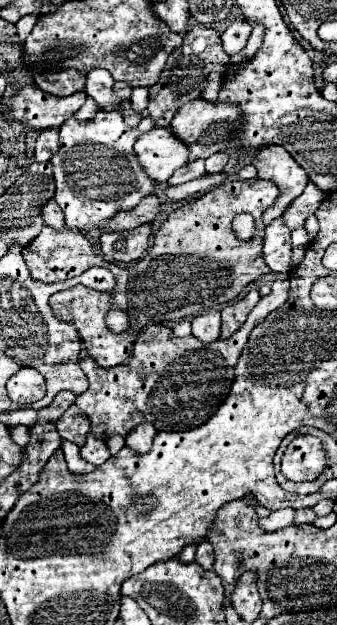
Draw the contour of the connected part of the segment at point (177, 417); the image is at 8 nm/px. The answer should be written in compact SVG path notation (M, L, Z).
M279 276L271 284L271 294L259 300L259 304L249 312L247 322L227 340L219 338L205 344L193 336L179 338L169 326L149 324L137 334L127 364L99 368L91 356L79 358L79 366L89 380L89 388L77 396L75 406L87 416L91 434L101 440L107 440L113 434L125 436L135 428L135 424L143 422L153 424L157 430L193 430L205 424L225 402L235 382L235 364L249 340L251 330L273 310L287 304L287 300L289 276Z

